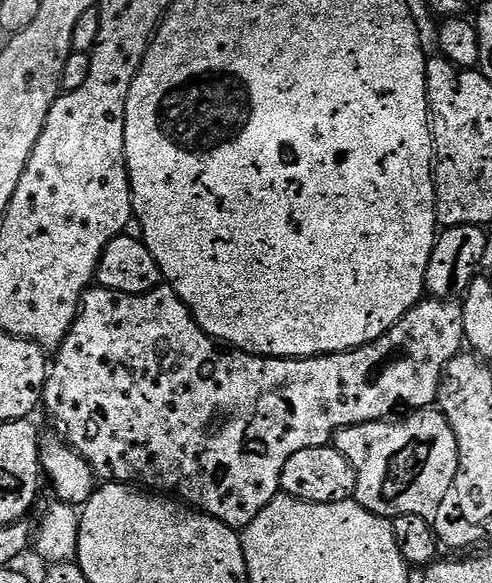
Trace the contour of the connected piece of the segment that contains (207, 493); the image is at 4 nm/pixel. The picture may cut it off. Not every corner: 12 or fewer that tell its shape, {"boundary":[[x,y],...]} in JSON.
{"boundary":[[163,283],[91,287],[46,375],[95,478],[245,529],[284,463],[425,409],[423,299],[323,357],[219,347]]}

